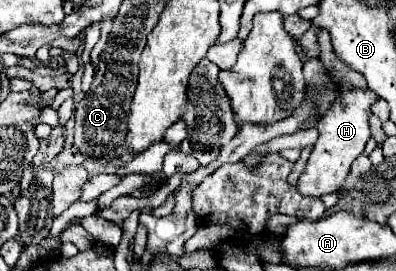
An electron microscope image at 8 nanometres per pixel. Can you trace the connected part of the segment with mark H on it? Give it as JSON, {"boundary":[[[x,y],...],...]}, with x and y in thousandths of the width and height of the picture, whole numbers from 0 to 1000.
{"boundary":[[[861,332],[841,391],[816,421],[806,443],[806,517],[795,524],[785,576],[775,590],[770,635],[755,649],[750,701],[770,723],[811,731],[836,708],[856,708],[866,672],[881,649],[886,598],[922,554],[922,531],[937,502],[932,487],[932,428],[937,428],[937,376],[952,354],[937,332]]]}

